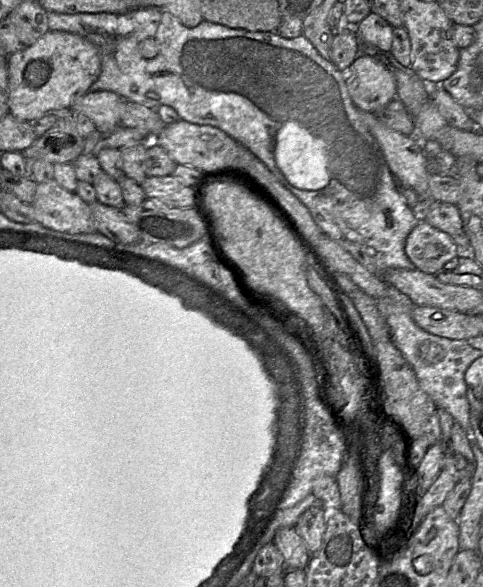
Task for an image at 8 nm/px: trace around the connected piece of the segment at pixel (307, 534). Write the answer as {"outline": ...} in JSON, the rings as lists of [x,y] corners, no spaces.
{"outline":[[[312,505],[298,519],[294,526],[304,540],[311,555],[316,554],[323,541],[326,521],[322,505]]]}

